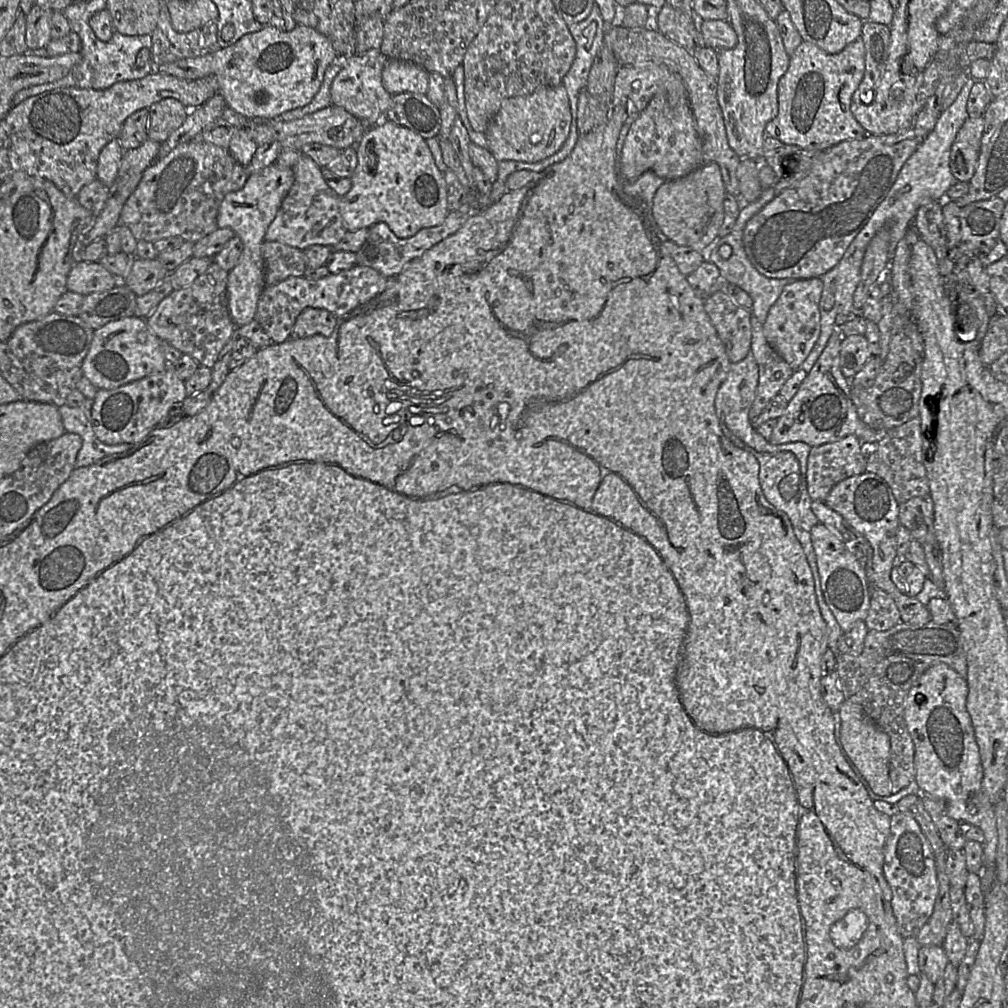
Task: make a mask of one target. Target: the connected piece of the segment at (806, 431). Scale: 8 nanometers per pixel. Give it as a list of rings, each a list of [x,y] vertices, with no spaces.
[[[839,329],[831,335],[822,353],[816,360],[811,370],[799,386],[798,391],[788,402],[784,413],[777,418],[768,441],[771,444],[784,444],[790,442],[803,442],[811,447],[819,446],[825,443],[839,441],[848,435],[856,436],[860,442],[878,443],[882,440],[888,430],[874,429],[864,423],[858,416],[856,408],[850,397],[850,383],[844,377],[839,367],[839,349],[842,335]]]

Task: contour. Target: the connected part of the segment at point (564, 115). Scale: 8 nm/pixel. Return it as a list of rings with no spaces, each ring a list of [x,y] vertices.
[[[560,83],[555,87],[540,87],[532,94],[515,96],[505,99],[498,112],[489,122],[484,131],[488,150],[497,162],[513,160],[527,163],[537,163],[556,153],[563,145],[570,130],[572,115],[566,88]]]

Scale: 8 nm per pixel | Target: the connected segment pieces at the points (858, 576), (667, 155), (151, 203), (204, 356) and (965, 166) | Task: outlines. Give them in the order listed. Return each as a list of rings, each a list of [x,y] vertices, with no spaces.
[[[820,522],[811,530],[811,541],[824,599],[842,630],[848,631],[856,621],[865,620],[870,608],[864,545],[861,541],[845,540],[837,529]]]
[[[665,93],[655,94],[630,126],[620,154],[618,175],[623,182],[630,182],[651,171],[664,180],[672,180],[701,165],[702,142],[690,106],[670,105]]]
[[[200,141],[180,144],[145,170],[121,210],[120,225],[128,227],[138,241],[153,243],[169,237],[181,237],[185,241],[195,243],[218,229],[217,215],[222,200],[226,194],[240,190],[248,177],[245,167],[231,155],[228,148]]]
[[[213,262],[205,273],[200,275],[192,284],[176,289],[164,298],[154,312],[145,318],[148,326],[163,342],[167,342],[183,354],[191,356],[200,366],[212,369],[220,352],[230,340],[237,327],[232,321],[229,312],[227,281],[228,272],[222,269],[216,262]]]
[[[983,116],[969,117],[955,137],[951,148],[950,167],[952,174],[960,182],[969,182],[975,174],[983,130]]]

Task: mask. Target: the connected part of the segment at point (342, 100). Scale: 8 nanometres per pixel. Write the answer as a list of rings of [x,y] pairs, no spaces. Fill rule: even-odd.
[[[366,52],[354,54],[341,60],[341,69],[334,78],[330,88],[331,105],[342,107],[344,110],[359,119],[368,129],[385,119],[392,95],[382,83],[382,71],[386,57],[380,52]]]

